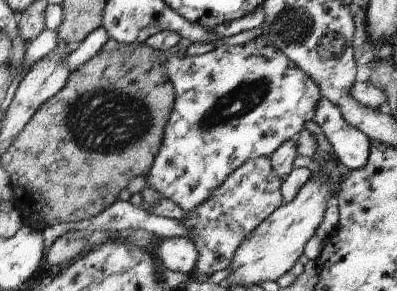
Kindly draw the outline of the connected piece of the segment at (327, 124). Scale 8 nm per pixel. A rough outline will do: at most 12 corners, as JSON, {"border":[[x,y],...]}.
{"border":[[321,97],[312,121],[348,170],[367,163],[370,139]]}

